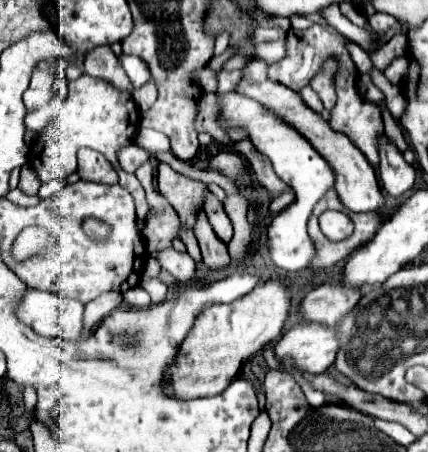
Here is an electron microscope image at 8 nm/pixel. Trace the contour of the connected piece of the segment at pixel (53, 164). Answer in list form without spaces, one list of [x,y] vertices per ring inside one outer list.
[[[83,74],[77,80],[69,82],[69,96],[63,104],[61,114],[65,114],[61,124],[55,128],[43,130],[41,136],[37,138],[35,146],[31,146],[29,162],[31,162],[37,178],[41,180],[41,184],[51,182],[51,180],[61,180],[61,178],[67,178],[69,174],[73,174],[77,170],[77,150],[83,146],[93,148],[93,150],[101,152],[113,164],[113,168],[119,174],[119,184],[125,190],[129,190],[129,194],[135,200],[139,222],[145,222],[145,216],[149,210],[147,200],[145,200],[145,190],[141,188],[141,182],[137,180],[137,176],[125,172],[117,162],[117,150],[121,146],[131,144],[139,130],[139,109],[132,93],[113,88],[113,84],[109,84],[101,78]]]

